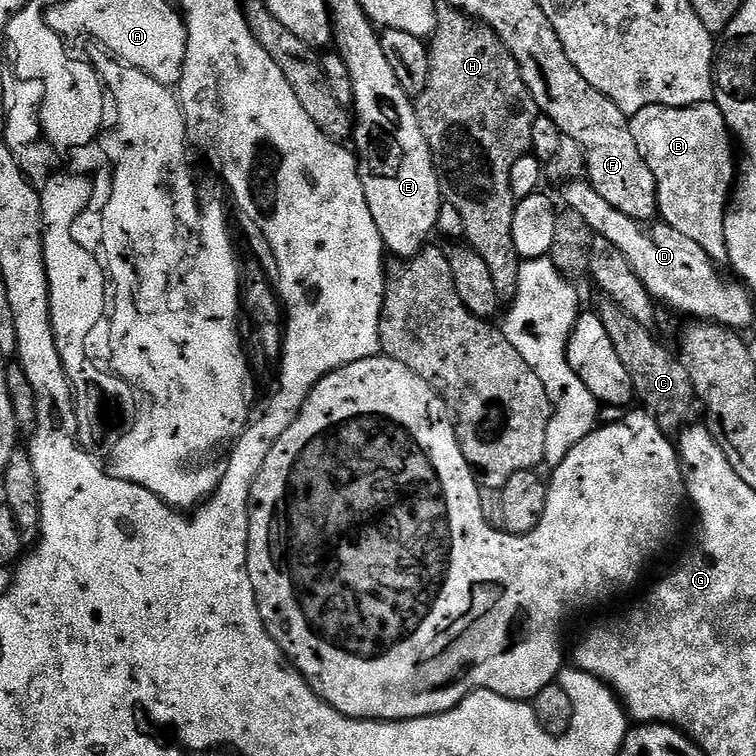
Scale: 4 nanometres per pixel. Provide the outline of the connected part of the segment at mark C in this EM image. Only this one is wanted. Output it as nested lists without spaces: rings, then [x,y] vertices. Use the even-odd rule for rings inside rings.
[[[601,299],[599,303],[594,311],[604,324],[606,334],[610,334],[610,342],[614,342],[614,350],[618,350],[618,359],[626,366],[626,374],[630,374],[635,399],[644,403],[641,404],[643,411],[654,417],[660,429],[669,434],[679,434],[697,423],[702,416],[702,405],[696,399],[690,374],[686,374],[686,366],[682,366],[679,355],[675,351],[667,352],[652,337],[653,329],[649,325],[634,322],[608,300]]]

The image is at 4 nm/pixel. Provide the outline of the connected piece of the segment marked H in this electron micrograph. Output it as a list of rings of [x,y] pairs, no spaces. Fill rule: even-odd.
[[[440,2],[436,5],[436,30],[430,37],[428,53],[430,54],[430,78],[426,82],[426,90],[422,90],[422,94],[415,97],[414,103],[416,105],[416,117],[422,126],[426,146],[430,146],[430,154],[436,167],[436,177],[440,183],[440,195],[443,203],[454,206],[454,210],[458,210],[458,215],[462,218],[464,240],[467,247],[475,250],[478,258],[482,258],[482,262],[486,262],[486,267],[490,269],[490,275],[494,277],[494,290],[498,290],[501,301],[510,302],[516,297],[518,270],[522,263],[520,255],[514,250],[514,214],[516,213],[518,201],[510,190],[510,170],[513,169],[514,162],[518,161],[518,158],[527,156],[532,151],[531,131],[538,115],[538,109],[530,90],[526,86],[526,82],[522,82],[518,62],[514,62],[510,50],[506,50],[506,46],[500,41],[498,34],[494,30],[487,28],[485,24],[480,23],[480,21],[473,20],[465,12],[459,12],[457,8],[452,7],[451,3]]]

